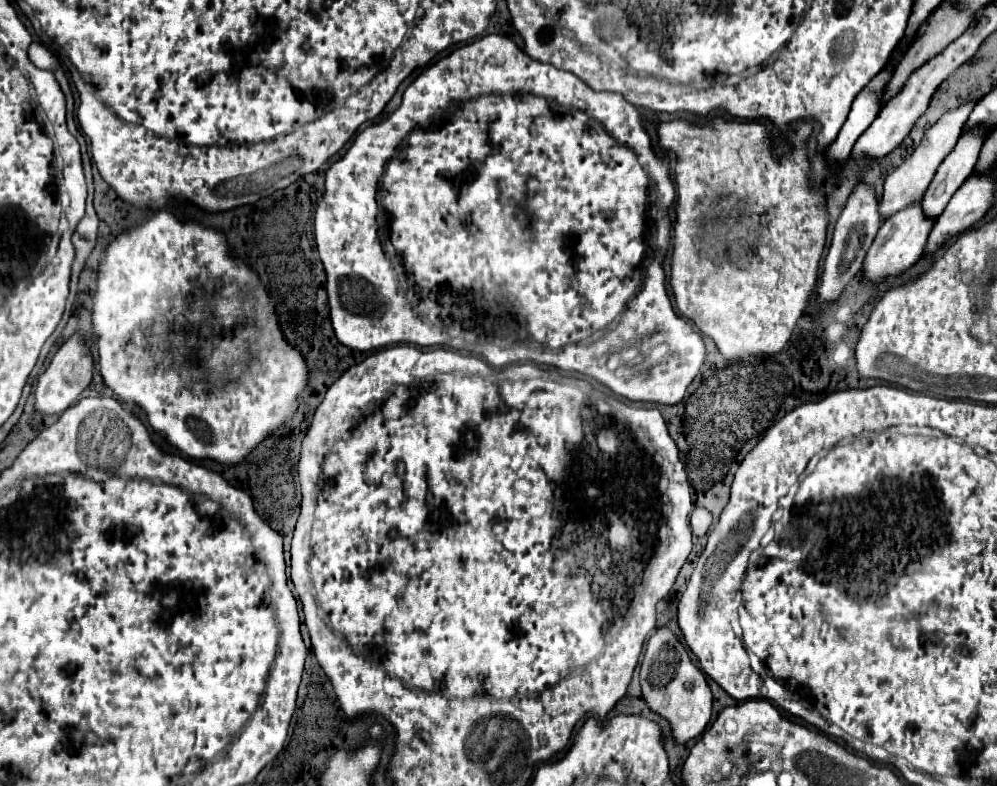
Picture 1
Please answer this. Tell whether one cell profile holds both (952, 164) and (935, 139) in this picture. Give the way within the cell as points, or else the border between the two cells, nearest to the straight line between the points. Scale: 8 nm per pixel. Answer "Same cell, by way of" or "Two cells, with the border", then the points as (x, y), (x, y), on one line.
Two cells, with the border (923, 198), (939, 165), (955, 148), (964, 132)

